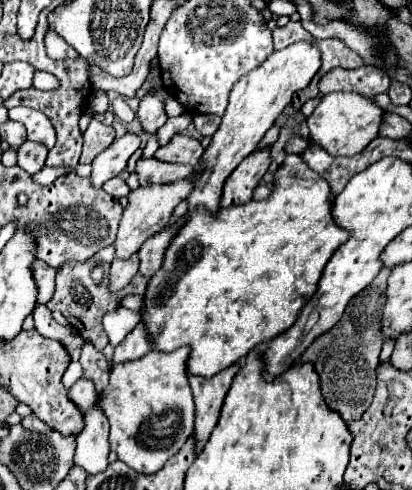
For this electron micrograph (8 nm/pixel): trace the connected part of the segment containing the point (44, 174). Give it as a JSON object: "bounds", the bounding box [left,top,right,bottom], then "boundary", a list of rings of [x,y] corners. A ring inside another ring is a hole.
{"bounds":[32,167,70,185],"boundary":[[[42,167],[36,175],[32,175],[32,181],[46,185],[46,183],[52,183],[56,177],[60,177],[64,173],[70,173],[70,169],[50,169],[50,167]]]}

